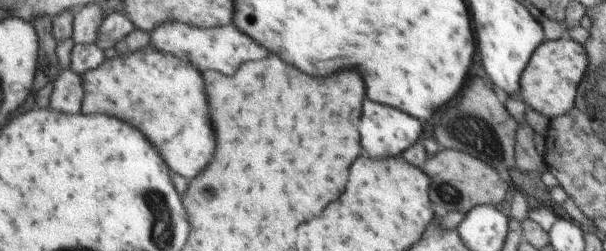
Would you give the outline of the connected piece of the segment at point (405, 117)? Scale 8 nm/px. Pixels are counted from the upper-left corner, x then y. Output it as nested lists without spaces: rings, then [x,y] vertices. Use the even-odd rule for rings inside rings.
[[[364,98],[362,148],[370,158],[399,156],[420,142],[422,122],[397,108]]]

